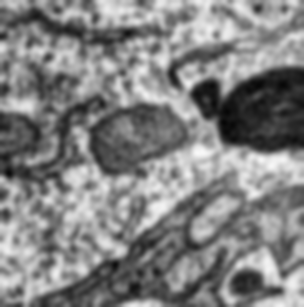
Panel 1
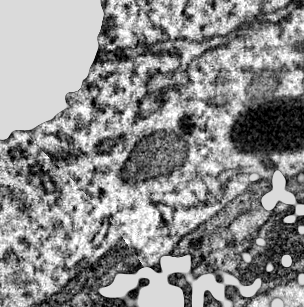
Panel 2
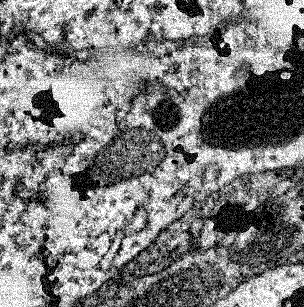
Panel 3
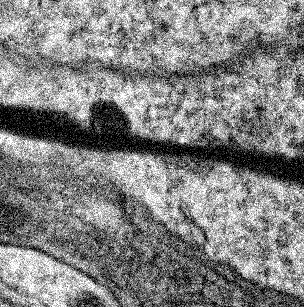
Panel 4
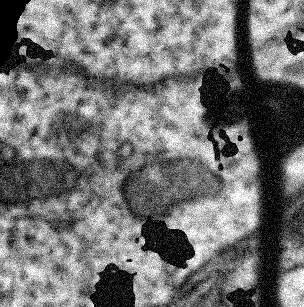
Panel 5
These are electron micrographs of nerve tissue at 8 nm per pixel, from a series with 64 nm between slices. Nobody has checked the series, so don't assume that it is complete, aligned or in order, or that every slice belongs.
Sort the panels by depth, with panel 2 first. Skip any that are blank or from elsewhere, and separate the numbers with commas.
2, 3, 4, 1, 5

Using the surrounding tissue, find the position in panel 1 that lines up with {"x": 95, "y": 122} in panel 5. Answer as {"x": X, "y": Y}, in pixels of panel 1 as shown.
{"x": 64, "y": 77}

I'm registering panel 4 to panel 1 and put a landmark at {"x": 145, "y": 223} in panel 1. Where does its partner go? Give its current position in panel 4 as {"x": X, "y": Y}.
{"x": 181, "y": 230}

